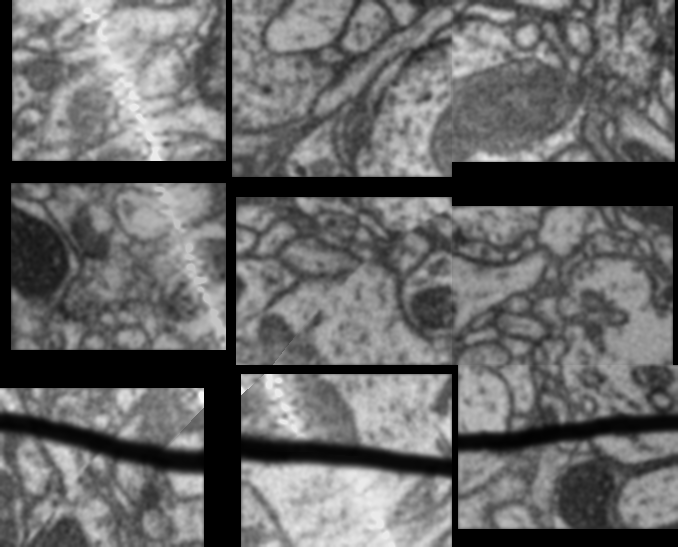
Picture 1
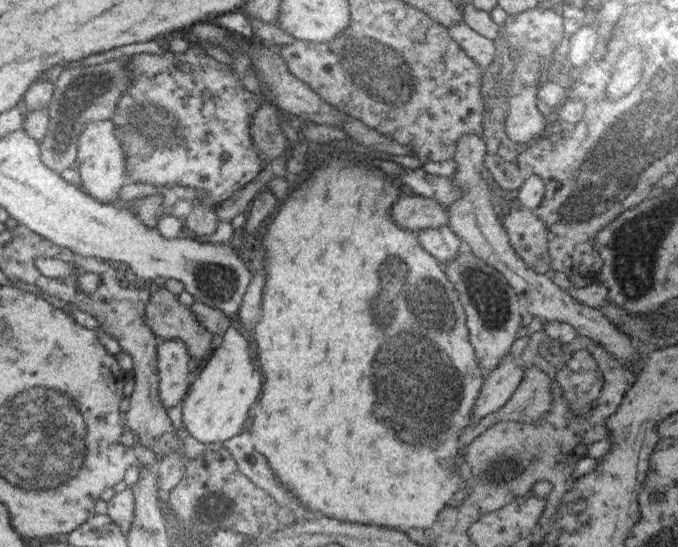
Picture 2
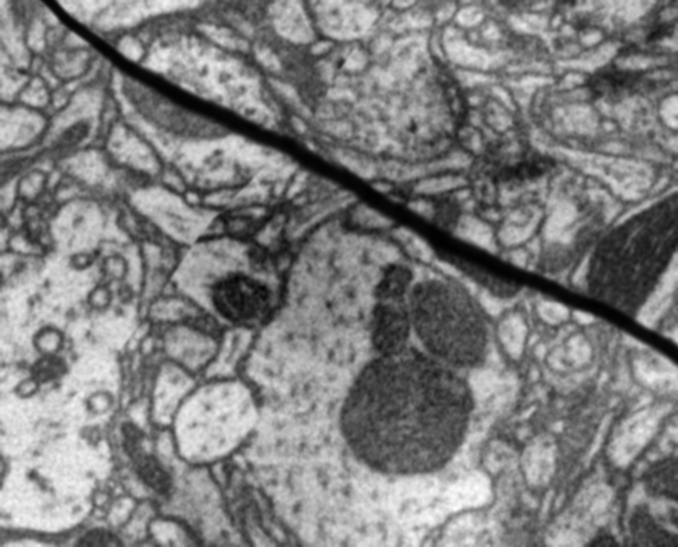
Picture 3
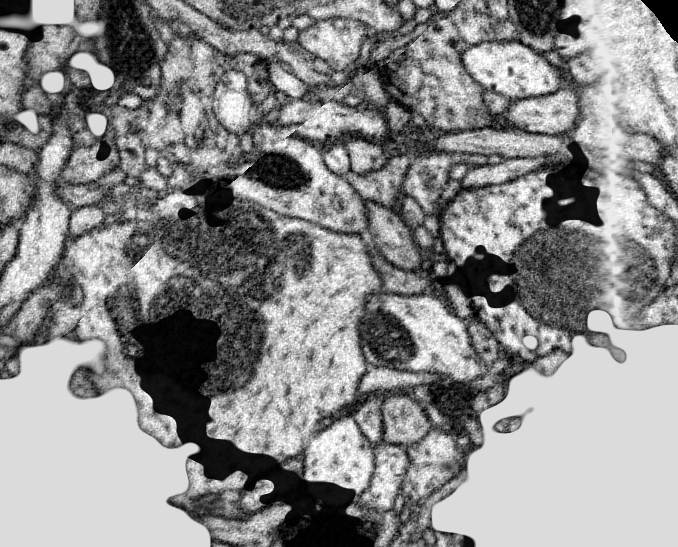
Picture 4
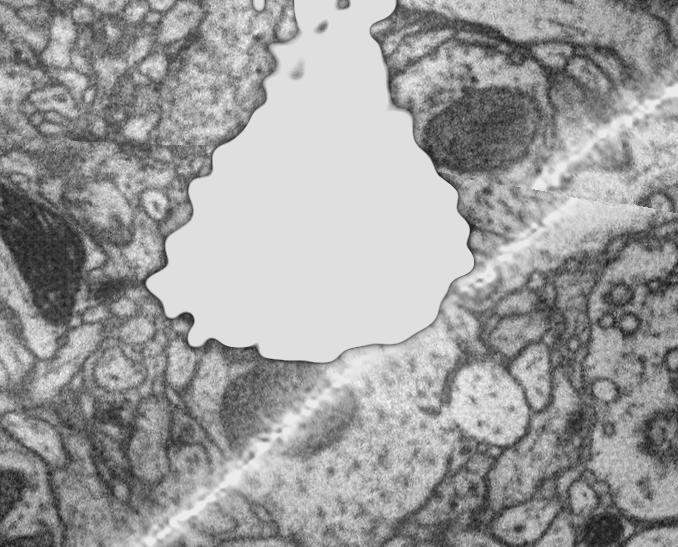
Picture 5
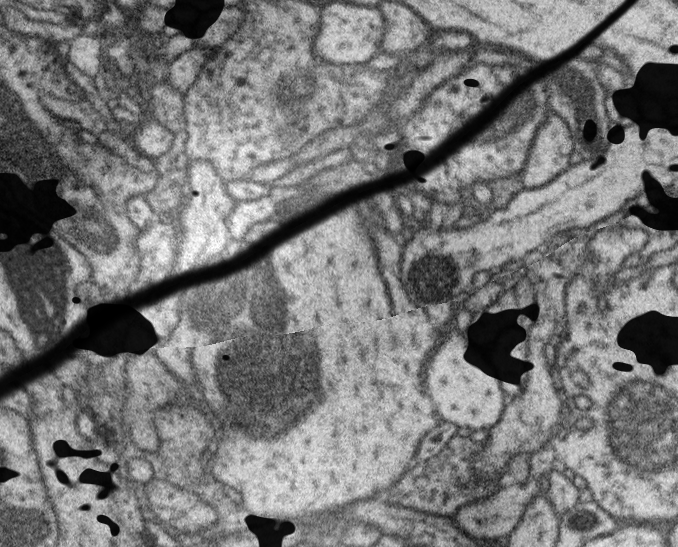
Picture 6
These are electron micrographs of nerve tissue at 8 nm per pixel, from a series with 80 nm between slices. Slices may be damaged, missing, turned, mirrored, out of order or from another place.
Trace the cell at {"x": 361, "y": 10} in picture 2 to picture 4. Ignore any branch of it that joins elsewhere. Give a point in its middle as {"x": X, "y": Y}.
{"x": 424, "y": 74}

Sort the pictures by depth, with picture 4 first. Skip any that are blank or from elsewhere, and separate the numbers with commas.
4, 1, 3, 5, 6, 2

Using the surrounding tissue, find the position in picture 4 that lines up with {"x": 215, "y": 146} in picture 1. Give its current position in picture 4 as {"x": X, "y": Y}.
{"x": 352, "y": 102}

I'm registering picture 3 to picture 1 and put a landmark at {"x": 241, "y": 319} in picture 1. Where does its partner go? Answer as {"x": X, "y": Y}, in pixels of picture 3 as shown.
{"x": 430, "y": 269}

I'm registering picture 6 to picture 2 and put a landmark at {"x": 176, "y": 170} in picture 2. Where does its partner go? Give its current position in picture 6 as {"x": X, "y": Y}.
{"x": 472, "y": 153}

